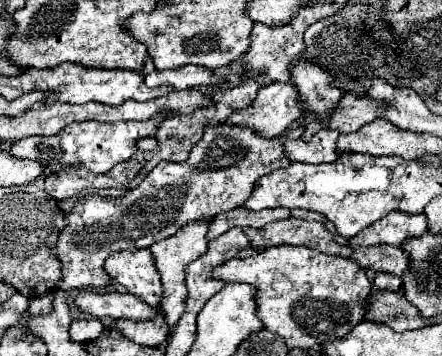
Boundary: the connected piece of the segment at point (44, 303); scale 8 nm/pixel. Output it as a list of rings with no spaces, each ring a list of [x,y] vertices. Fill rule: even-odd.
[[[48,293],[48,295],[44,295],[44,297],[34,297],[34,299],[30,299],[30,307],[28,307],[28,315],[36,315],[38,311],[40,313],[48,313],[50,311],[50,307],[52,307],[52,293]]]

